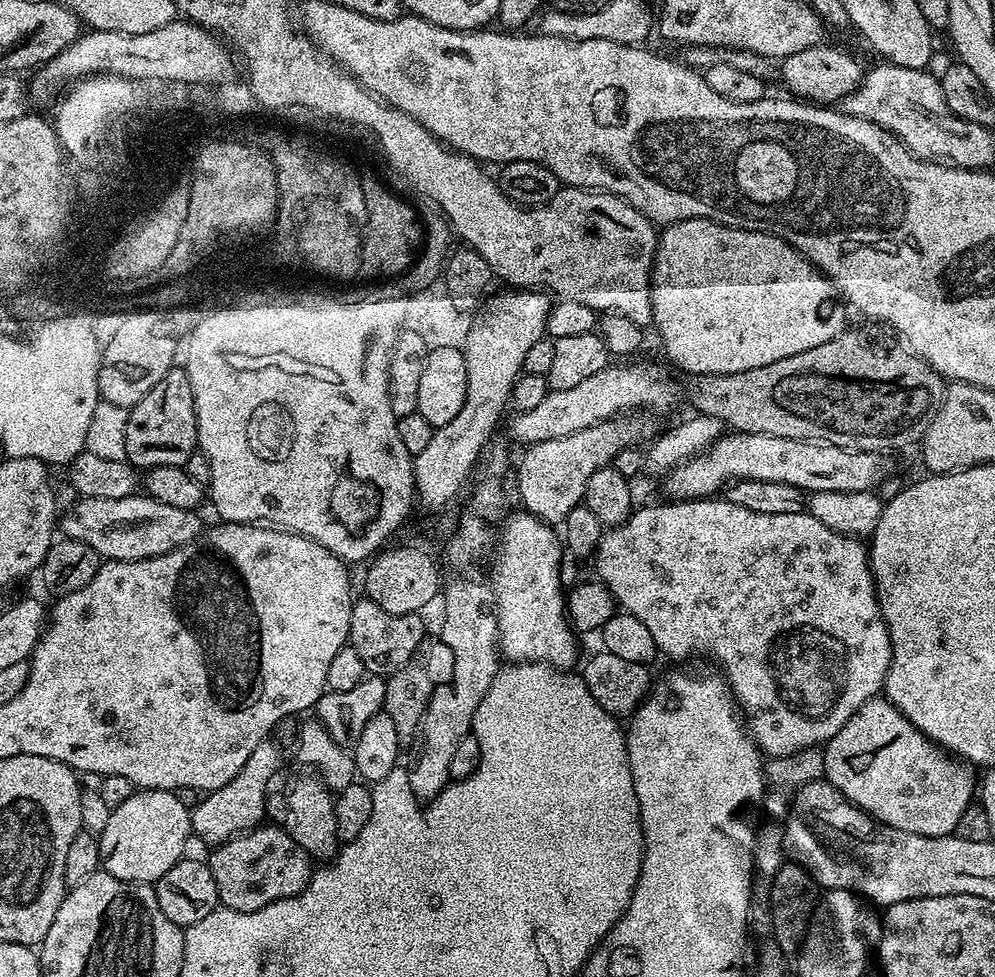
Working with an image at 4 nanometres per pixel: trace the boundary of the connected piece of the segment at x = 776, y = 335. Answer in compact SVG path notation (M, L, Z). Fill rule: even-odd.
M706 218L675 220L673 224L667 225L659 233L656 241L656 255L652 257L650 302L652 303L651 327L656 328L657 334L660 335L660 344L664 347L669 362L677 364L682 370L681 373L694 376L738 374L742 370L770 366L770 362L778 362L782 358L802 354L802 350L814 350L814 346L822 346L822 342L830 342L830 338L834 338L846 328L845 309L832 287L832 281L819 268L815 268L797 248L790 247L785 240L780 240L776 236L769 236L767 232L747 232L741 228L728 228L716 220Z

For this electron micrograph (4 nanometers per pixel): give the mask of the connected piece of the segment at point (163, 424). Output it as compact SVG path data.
M174 366L162 378L162 382L158 382L158 386L154 386L154 390L142 398L142 402L130 409L126 426L126 460L137 470L158 466L183 468L197 448L196 411L190 378L183 367Z

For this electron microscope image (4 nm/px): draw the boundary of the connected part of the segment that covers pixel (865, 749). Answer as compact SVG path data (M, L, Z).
M887 698L867 700L867 702L848 719L846 726L842 726L842 730L828 739L823 745L822 751L824 753L824 776L829 784L835 786L835 788L846 797L849 804L859 808L861 812L867 814L873 821L879 822L881 825L889 828L897 828L898 830L906 830L910 834L922 834L923 836L953 835L958 826L958 820L962 818L962 814L966 814L968 807L974 803L974 797L978 792L978 776L972 773L975 772L973 765L965 762L963 759L954 758L951 751L945 750L937 741L921 732L920 729L917 728L899 708L895 708Z

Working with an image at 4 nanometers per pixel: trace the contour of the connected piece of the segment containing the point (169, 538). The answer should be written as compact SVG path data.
M147 494L124 498L80 496L64 520L65 537L86 542L105 561L164 558L173 548L201 535L200 520L191 511L156 500Z

